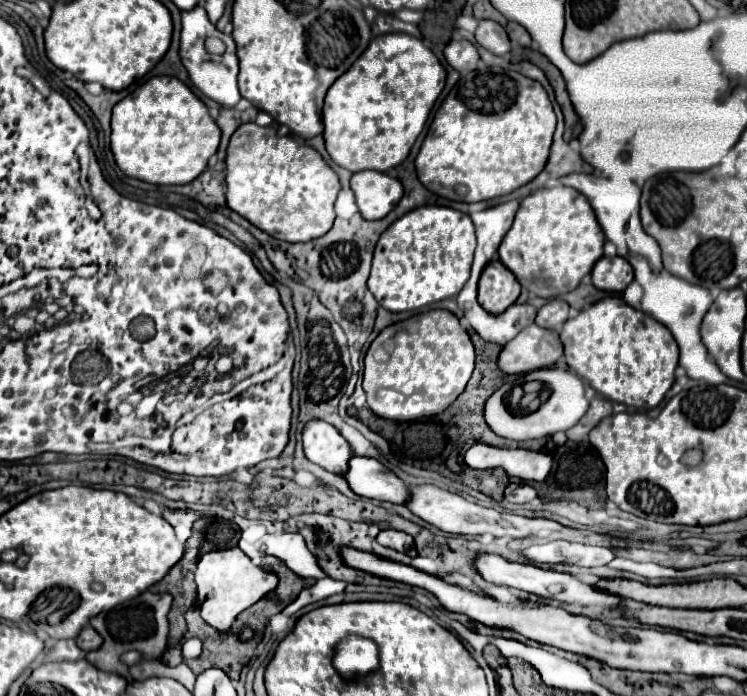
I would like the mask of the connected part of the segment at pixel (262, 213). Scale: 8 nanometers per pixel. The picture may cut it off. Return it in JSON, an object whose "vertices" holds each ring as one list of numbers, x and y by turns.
{"vertices":[[242,124,226,152,226,200,230,208,272,238,308,242,324,236,334,222,334,202,340,190,336,172,310,146,278,136,274,126]]}

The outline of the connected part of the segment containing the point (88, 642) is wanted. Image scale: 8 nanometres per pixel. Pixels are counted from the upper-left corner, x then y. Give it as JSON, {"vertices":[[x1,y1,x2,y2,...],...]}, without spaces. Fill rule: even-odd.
{"vertices":[[84,626,84,628,82,628,82,632,80,632,80,634,78,634,78,638,76,638,76,644,78,644,84,652,90,652,90,650,100,648,102,638,98,636,98,632,94,632,94,628]]}

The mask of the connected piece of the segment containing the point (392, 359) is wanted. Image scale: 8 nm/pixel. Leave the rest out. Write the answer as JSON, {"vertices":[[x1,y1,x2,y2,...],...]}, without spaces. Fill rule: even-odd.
{"vertices":[[448,310,420,312,384,328,364,358,364,390,370,410,388,420,408,422,444,412,466,388,474,370,474,346]]}

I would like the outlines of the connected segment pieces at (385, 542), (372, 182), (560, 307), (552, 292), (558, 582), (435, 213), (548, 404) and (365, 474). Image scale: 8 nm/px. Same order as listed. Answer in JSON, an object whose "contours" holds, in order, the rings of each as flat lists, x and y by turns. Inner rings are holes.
{"contours":[[[382,530,376,540,378,540,378,544,382,544,386,548,392,548,392,550,398,550,398,552,404,552,404,554,414,554,414,540,406,532]],[[362,170,352,176,350,186,356,194,356,204,366,220,384,218,402,198,402,184,376,170]],[[550,300,548,304,544,304,538,310,536,316,536,324,540,328,548,328,548,330,560,330,560,326,568,320,568,310,570,306,564,300]],[[568,186,544,188,520,202,514,224,504,236,498,256,522,288,540,298,556,298,576,290,580,280,590,274,596,260,604,254,604,240,604,232,586,196]],[[476,554,474,558,474,568,480,572,480,576,486,582,492,584,502,584,502,586,510,586,510,588,518,588,530,594,538,594,540,598,554,598,560,602,568,602,568,604,582,604,582,606,600,606,600,608,618,608,622,600,618,600,618,596,606,596,606,592,598,592,598,588,580,582,568,574,556,572,556,570,546,570,534,564,518,564,518,562,510,562,500,554]],[[422,206,398,218,378,240,368,290,390,312,418,310,456,296,470,278,476,249,475,227,468,214,446,206]],[[540,368,534,372,528,372,522,376,522,380,540,380,550,388,550,398,532,414,526,416,514,416,508,410,508,396,512,390,512,382,502,384,502,388,498,388,484,406,484,420,490,426,490,430,502,438,514,440,514,442,524,442,524,440,538,440,544,436,552,436,560,430,568,430,574,424,578,424,578,420,586,414,590,402,584,396,584,382,582,378,578,378,574,372,570,370,562,370,562,368]],[[352,456,344,480,350,490,362,498,394,504,402,504,402,500,406,500,404,482,376,458]]]}

